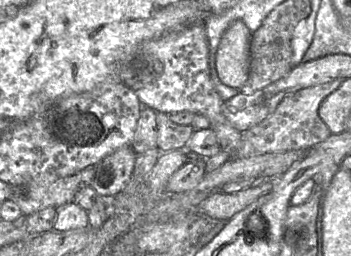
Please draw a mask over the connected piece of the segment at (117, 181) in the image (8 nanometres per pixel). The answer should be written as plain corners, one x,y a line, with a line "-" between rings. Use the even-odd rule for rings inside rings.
124,146
107,155
94,165
94,176
90,183
102,197
113,197
130,182
134,170
136,152

